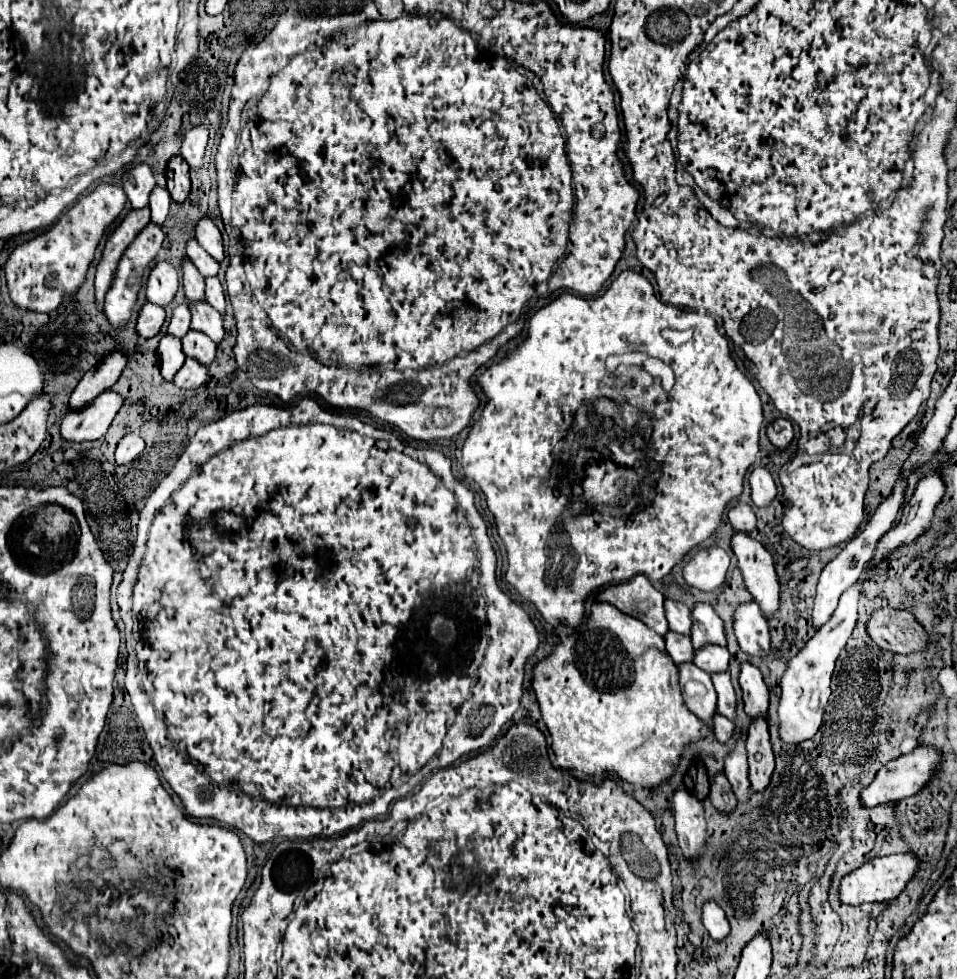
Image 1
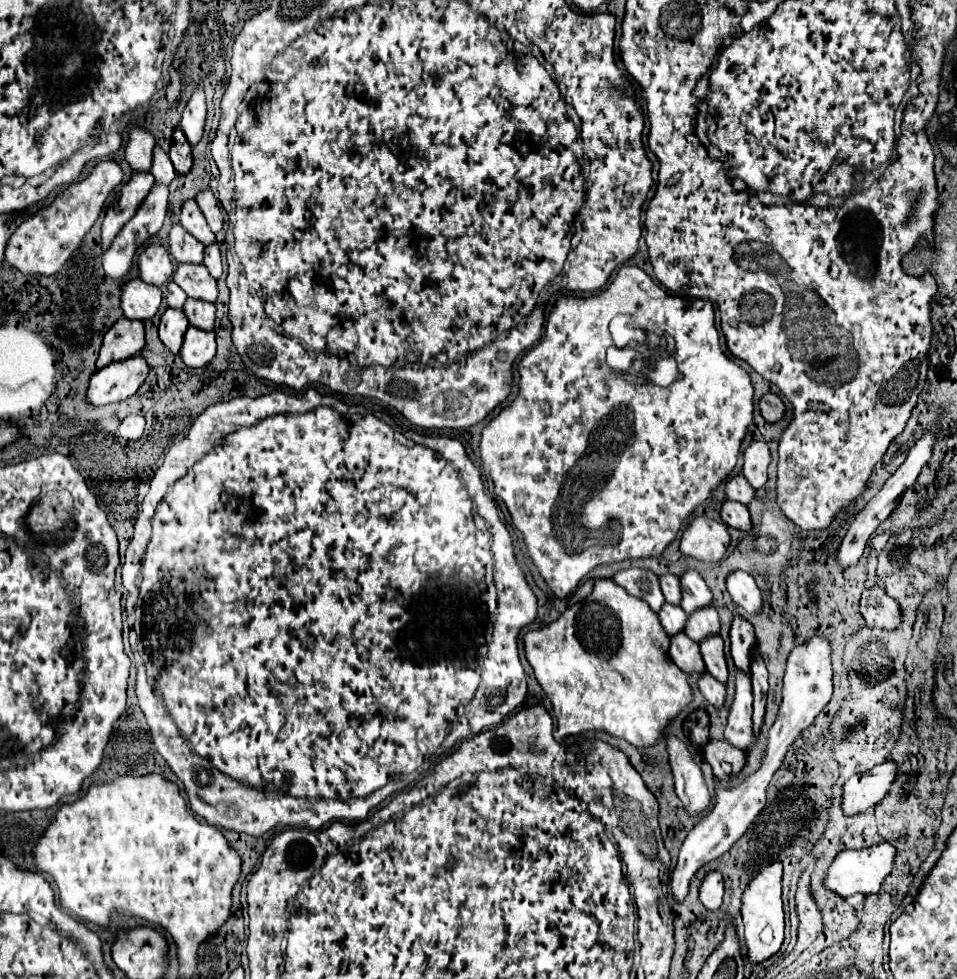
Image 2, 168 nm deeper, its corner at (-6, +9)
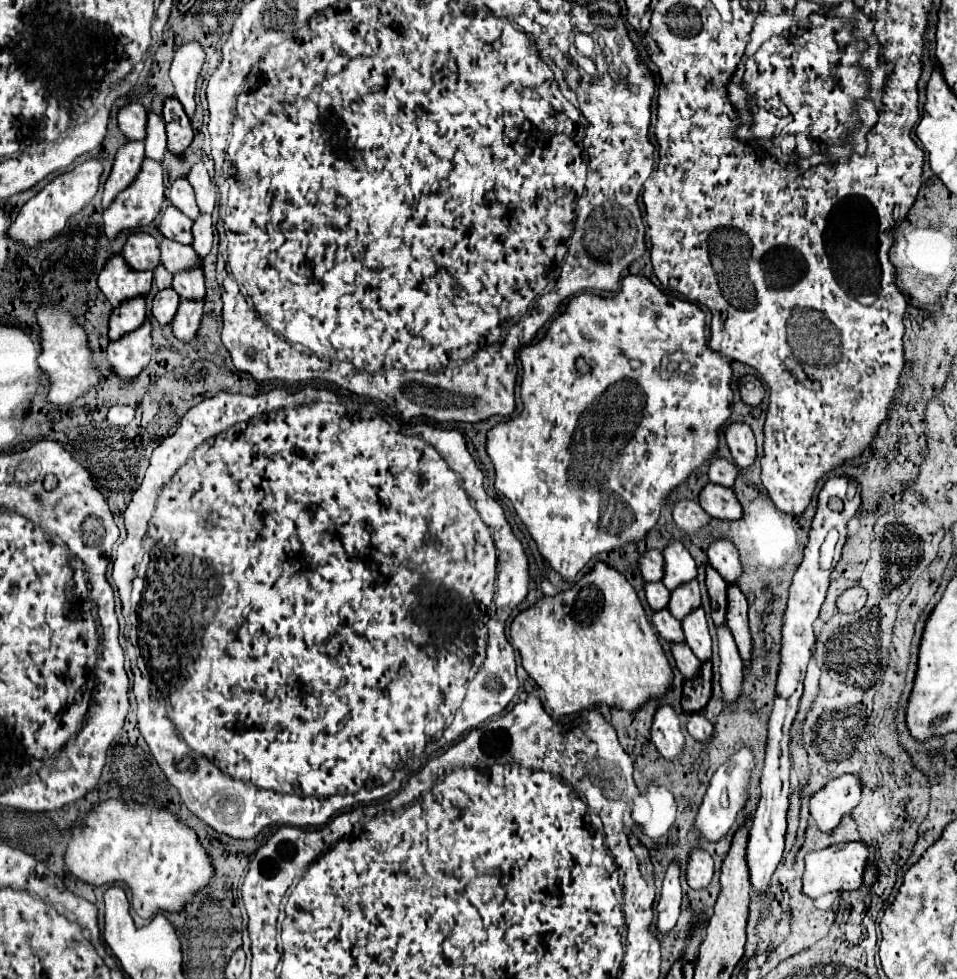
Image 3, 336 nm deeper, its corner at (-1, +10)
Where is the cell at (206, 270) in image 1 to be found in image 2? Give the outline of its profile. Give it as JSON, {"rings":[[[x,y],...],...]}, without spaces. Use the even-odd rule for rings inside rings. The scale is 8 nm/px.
{"rings":[[[186,201],[182,205],[182,215],[180,215],[180,225],[184,225],[184,229],[188,229],[188,233],[192,233],[192,237],[196,237],[202,245],[214,245],[216,243],[216,235],[210,231],[202,211],[198,209],[196,201]]]}

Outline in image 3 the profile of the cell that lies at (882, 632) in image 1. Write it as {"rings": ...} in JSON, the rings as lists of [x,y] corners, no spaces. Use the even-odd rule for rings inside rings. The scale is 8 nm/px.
{"rings":[[[853,586],[843,590],[843,594],[837,598],[837,608],[841,612],[855,612],[863,608],[867,602],[867,592],[861,586]]]}

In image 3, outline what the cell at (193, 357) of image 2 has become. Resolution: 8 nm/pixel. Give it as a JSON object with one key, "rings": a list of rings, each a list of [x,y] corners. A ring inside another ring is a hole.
{"rings":[[[181,298],[175,320],[171,322],[173,334],[185,342],[193,340],[197,334],[199,322],[201,322],[201,314],[203,314],[203,300],[183,300]]]}

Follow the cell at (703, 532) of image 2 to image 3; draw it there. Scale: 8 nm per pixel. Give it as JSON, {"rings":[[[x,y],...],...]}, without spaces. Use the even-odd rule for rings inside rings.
{"rings":[[[679,500],[673,506],[673,520],[683,532],[693,534],[693,532],[699,532],[709,522],[709,516],[707,516],[707,512],[703,512],[699,502]]]}

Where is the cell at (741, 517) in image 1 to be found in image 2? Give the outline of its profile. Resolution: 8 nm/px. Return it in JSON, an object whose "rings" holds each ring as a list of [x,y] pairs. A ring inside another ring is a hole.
{"rings":[[[738,475],[726,481],[726,495],[730,501],[738,501],[742,505],[748,505],[754,499],[754,489],[748,485],[748,481]]]}

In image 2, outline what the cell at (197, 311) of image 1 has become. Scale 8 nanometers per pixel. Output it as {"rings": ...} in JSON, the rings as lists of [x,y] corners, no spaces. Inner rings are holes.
{"rings":[[[180,263],[172,275],[172,281],[178,283],[184,289],[184,293],[192,299],[200,299],[200,301],[208,301],[208,303],[218,301],[218,285],[210,277],[208,269],[204,269],[204,265]]]}

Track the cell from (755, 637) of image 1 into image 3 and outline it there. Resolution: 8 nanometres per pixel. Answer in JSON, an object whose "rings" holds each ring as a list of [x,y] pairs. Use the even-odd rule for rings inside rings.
{"rings":[[[715,538],[709,548],[707,556],[711,566],[723,576],[725,582],[737,582],[741,576],[741,562],[739,562],[739,552],[735,544],[727,538]]]}

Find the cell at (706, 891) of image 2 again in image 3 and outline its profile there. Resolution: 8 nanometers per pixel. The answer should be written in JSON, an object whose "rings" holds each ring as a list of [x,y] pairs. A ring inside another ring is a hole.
{"rings":[[[691,850],[685,880],[693,890],[707,888],[713,878],[713,858],[707,850]]]}

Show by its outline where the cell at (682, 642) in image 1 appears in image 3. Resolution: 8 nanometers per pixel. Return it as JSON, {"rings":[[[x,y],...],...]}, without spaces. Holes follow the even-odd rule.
{"rings":[[[645,582],[645,596],[647,596],[647,602],[653,610],[667,608],[667,604],[669,604],[669,592],[663,586],[663,582],[659,582],[659,584]]]}

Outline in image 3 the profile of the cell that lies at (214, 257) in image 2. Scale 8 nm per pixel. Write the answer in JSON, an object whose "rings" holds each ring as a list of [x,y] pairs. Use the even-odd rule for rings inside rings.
{"rings":[[[199,214],[197,220],[193,222],[193,248],[195,252],[203,258],[209,254],[213,244],[213,224],[211,224],[211,216],[207,214]]]}

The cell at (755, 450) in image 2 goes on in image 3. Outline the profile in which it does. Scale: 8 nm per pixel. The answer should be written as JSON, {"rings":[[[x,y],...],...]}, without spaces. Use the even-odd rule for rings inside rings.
{"rings":[[[729,422],[725,428],[725,442],[737,466],[747,468],[755,460],[755,436],[745,422]]]}

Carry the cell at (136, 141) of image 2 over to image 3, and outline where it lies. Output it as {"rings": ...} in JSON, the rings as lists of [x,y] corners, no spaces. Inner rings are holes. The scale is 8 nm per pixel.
{"rings":[[[139,102],[127,104],[119,110],[119,128],[127,136],[127,140],[143,140],[145,122],[147,122],[147,110]]]}

